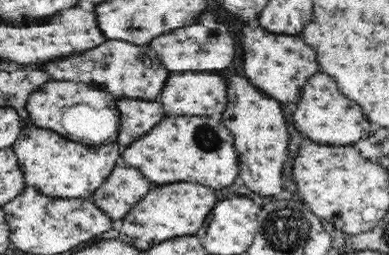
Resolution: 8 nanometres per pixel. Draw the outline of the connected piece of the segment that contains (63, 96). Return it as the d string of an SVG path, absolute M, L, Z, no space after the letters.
M73 80L45 81L37 91L33 91L27 97L26 107L29 119L37 127L49 127L59 133L67 133L63 127L63 115L75 107L75 105L91 105L97 107L103 101L107 101L107 107L113 109L113 101L116 98L109 93L89 89L83 82Z

